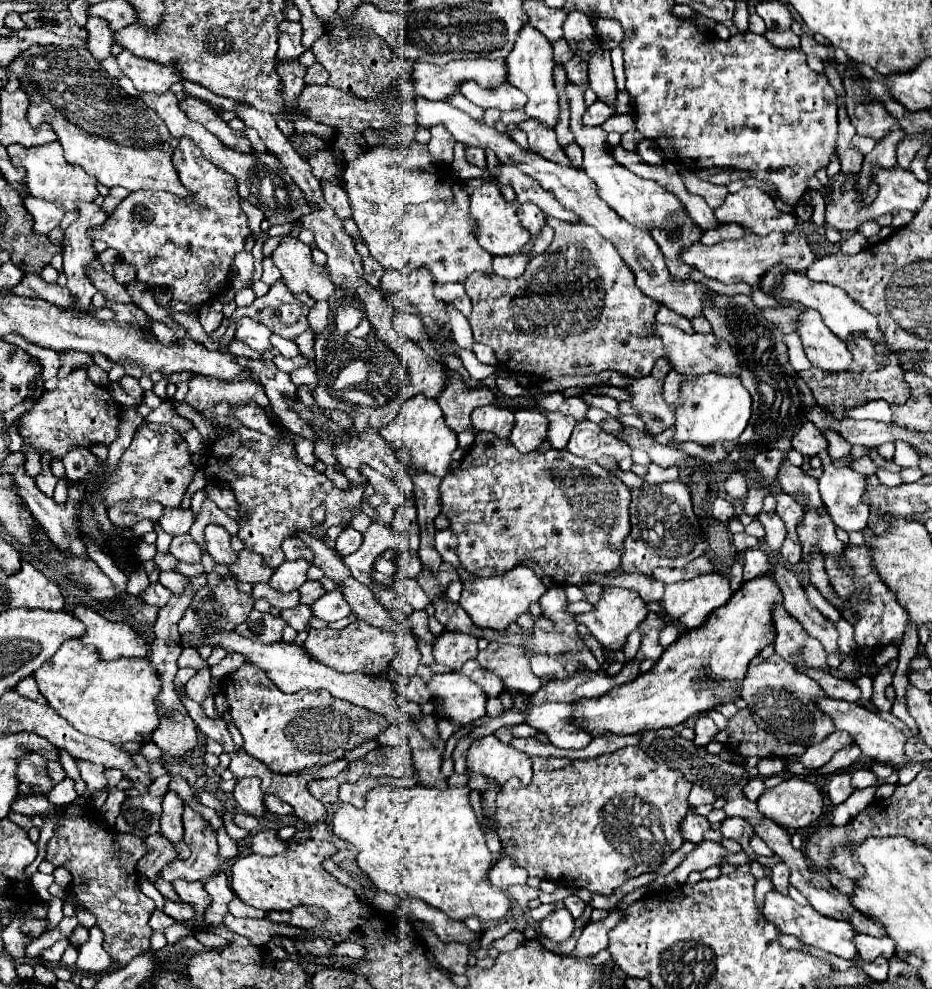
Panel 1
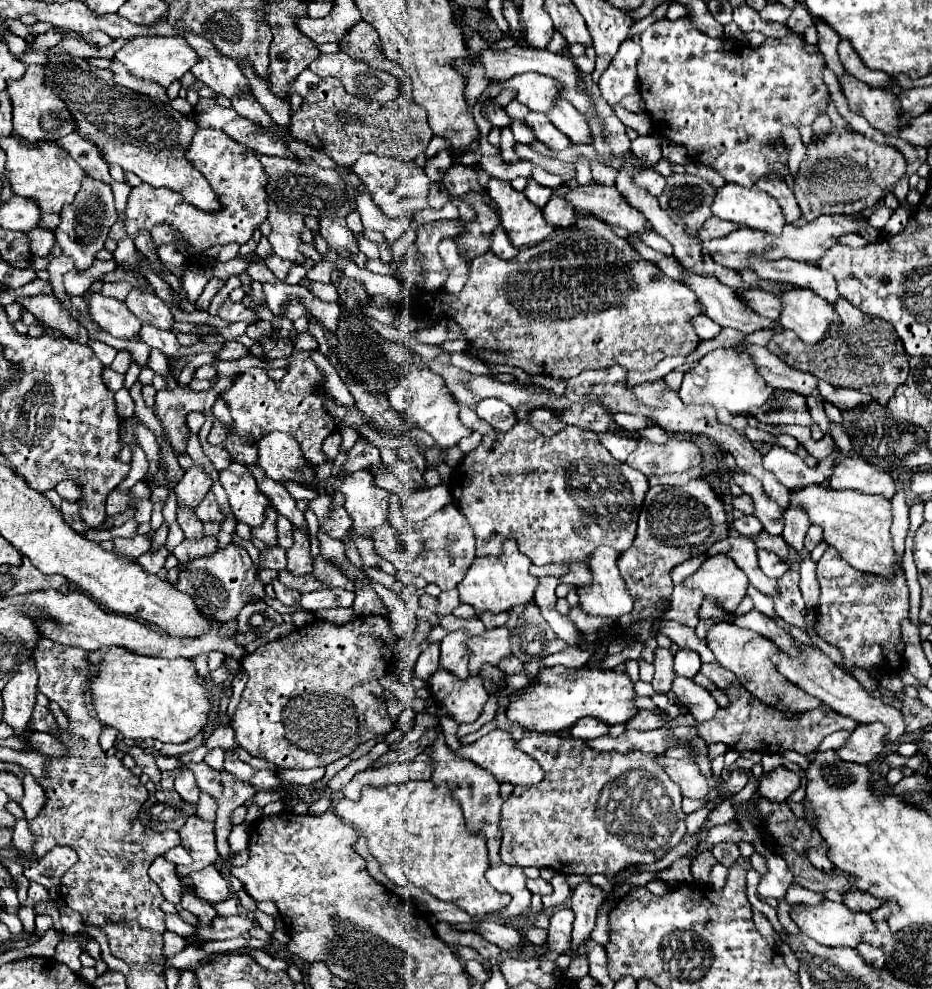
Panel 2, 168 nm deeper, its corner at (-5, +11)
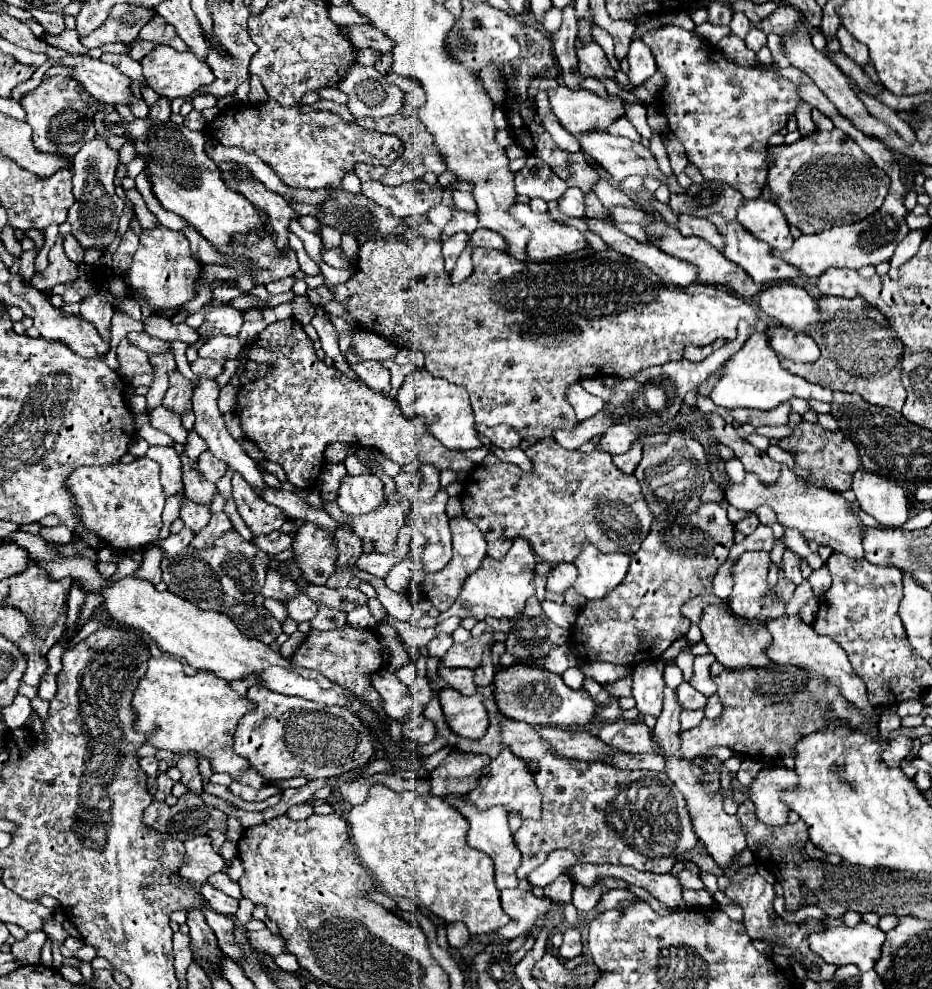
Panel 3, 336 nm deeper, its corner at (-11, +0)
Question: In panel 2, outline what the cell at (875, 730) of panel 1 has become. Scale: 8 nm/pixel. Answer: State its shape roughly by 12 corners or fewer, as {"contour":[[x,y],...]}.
{"contour":[[820,649],[784,651],[774,663],[784,677],[856,723],[884,723],[898,741],[900,709],[868,695]]}

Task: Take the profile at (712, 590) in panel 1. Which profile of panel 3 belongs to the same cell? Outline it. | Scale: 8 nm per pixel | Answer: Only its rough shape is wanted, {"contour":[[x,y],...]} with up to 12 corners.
{"contour":[[744,552],[734,566],[728,598],[734,614],[770,620],[782,604],[762,606],[768,552]]}

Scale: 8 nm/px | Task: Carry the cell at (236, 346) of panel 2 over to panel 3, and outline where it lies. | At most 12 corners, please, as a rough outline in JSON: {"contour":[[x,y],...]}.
{"contour":[[198,358],[194,374],[216,378],[222,372],[218,360]]}

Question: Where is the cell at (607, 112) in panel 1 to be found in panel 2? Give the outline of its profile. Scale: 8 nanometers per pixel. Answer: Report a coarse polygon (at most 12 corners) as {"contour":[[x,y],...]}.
{"contour":[[620,45],[618,57],[602,73],[600,97],[620,105],[638,93],[638,45]]}

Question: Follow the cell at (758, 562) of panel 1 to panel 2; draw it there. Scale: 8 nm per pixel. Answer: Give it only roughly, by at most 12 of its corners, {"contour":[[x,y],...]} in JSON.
{"contour":[[758,549],[764,575],[778,579],[788,571],[778,555]]}

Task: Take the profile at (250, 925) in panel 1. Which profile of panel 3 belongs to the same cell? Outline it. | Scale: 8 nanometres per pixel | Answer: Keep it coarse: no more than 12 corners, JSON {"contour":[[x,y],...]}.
{"contour":[[208,882],[202,886],[204,896],[214,912],[234,916],[238,900],[216,890]]}

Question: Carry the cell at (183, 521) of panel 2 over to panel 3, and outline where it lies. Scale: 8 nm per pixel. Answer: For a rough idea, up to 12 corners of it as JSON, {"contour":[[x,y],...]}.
{"contour":[[186,500],[180,518],[194,532],[208,524],[210,506]]}

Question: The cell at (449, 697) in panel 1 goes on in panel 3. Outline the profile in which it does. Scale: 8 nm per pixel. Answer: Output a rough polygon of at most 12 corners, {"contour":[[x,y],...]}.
{"contour":[[438,694],[448,728],[480,740],[488,730],[482,696]]}

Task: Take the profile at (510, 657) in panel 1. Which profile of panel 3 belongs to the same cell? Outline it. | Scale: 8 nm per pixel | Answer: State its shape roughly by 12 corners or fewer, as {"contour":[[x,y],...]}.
{"contour":[[486,630],[468,638],[440,660],[448,668],[480,666],[484,646],[492,640]]}

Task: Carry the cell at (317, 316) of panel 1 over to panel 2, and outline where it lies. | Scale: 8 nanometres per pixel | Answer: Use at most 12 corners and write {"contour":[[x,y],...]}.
{"contour":[[322,260],[306,277],[330,284],[334,263]]}

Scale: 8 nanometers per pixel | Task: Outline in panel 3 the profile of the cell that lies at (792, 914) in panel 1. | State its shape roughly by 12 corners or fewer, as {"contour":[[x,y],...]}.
{"contour":[[866,922],[812,932],[824,962],[872,970],[884,932]]}

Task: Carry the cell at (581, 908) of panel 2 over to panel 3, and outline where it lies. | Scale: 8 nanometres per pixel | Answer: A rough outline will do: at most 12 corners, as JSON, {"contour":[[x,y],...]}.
{"contour":[[608,890],[602,894],[596,912],[636,904],[630,890]]}

